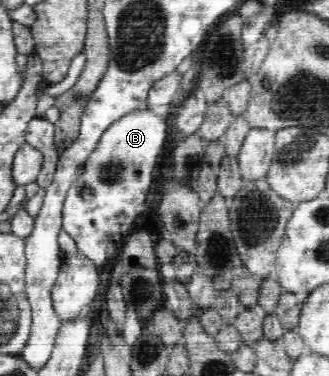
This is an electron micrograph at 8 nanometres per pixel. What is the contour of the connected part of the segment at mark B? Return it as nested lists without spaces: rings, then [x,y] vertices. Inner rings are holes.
[[[143,108],[131,110],[113,121],[109,129],[104,131],[96,148],[83,164],[83,173],[78,176],[68,189],[62,207],[62,229],[75,241],[79,254],[85,255],[96,266],[103,265],[105,259],[111,259],[119,252],[130,236],[129,231],[137,217],[137,207],[145,203],[145,198],[153,185],[153,171],[157,165],[157,157],[167,139],[167,123],[161,115]]]

